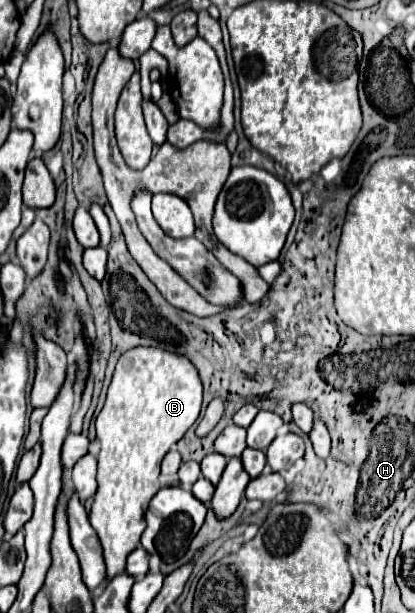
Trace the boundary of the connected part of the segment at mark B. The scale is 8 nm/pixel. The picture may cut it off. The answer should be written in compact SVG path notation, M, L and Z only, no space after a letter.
M141 347L119 357L105 405L95 421L101 443L99 485L89 511L89 523L103 547L107 581L125 571L127 555L139 545L145 529L145 509L161 489L159 465L171 445L199 417L201 397L203 385L197 369L181 355Z

